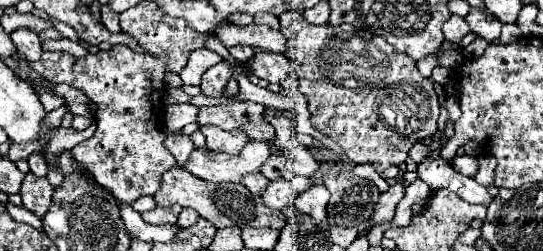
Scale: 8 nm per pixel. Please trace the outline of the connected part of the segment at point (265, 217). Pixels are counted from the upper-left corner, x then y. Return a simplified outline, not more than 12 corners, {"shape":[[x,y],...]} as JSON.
{"shape":[[179,165],[161,175],[159,207],[193,207],[217,229],[281,229],[283,211],[241,183],[207,183]]}

